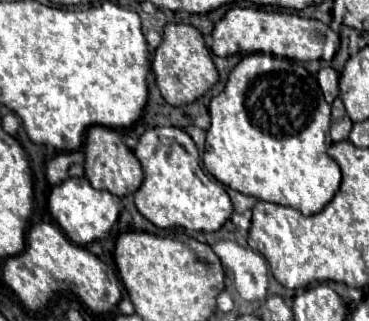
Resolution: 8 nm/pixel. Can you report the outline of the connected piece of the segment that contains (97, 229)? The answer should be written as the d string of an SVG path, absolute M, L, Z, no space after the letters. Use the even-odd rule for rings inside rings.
M84 176L68 178L66 182L54 186L48 206L50 206L52 218L64 230L64 234L78 246L86 246L92 240L102 238L118 222L118 216L120 216L120 198L110 194L108 190L92 188Z

